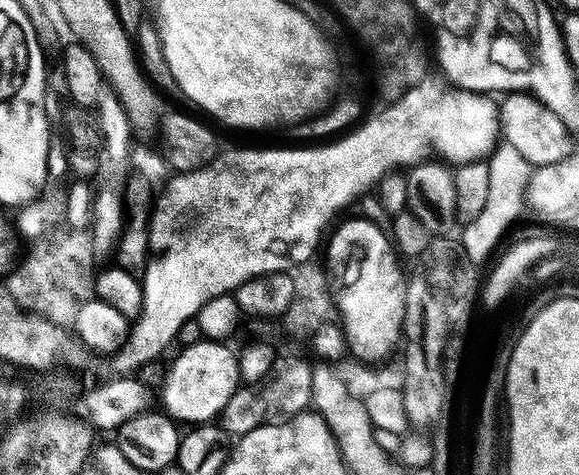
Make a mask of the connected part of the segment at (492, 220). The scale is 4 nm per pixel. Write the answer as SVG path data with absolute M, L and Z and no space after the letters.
M504 143L498 144L488 158L487 164L489 174L491 175L491 191L487 195L487 207L483 211L479 211L479 215L475 215L475 219L464 222L463 228L465 230L462 231L461 238L459 238L459 243L464 248L467 259L472 265L478 267L484 266L483 263L488 259L489 252L500 243L501 236L509 229L509 224L520 215L521 208L526 208L526 195L531 180L531 166L529 161L523 155L519 155L519 151L515 151L515 147L511 147L510 145Z

